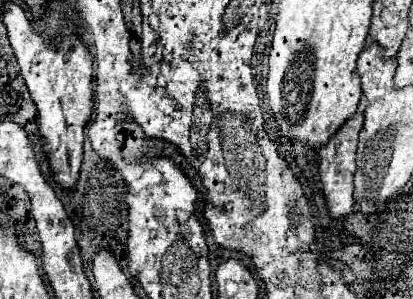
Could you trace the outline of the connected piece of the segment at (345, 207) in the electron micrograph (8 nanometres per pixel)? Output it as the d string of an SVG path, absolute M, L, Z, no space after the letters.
M357 110L355 116L351 116L343 128L339 128L339 132L335 136L331 136L331 140L327 142L327 146L323 146L319 150L319 170L321 170L321 182L323 182L323 192L329 204L329 212L333 218L341 218L345 214L351 212L353 208L353 176L355 176L355 154L357 154L357 138L359 132L363 128L363 112Z

